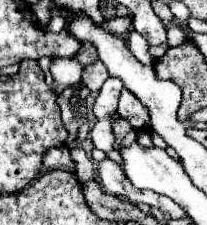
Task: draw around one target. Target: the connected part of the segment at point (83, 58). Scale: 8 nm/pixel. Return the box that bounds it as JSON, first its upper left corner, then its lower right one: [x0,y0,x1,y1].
[76,43,96,67]

